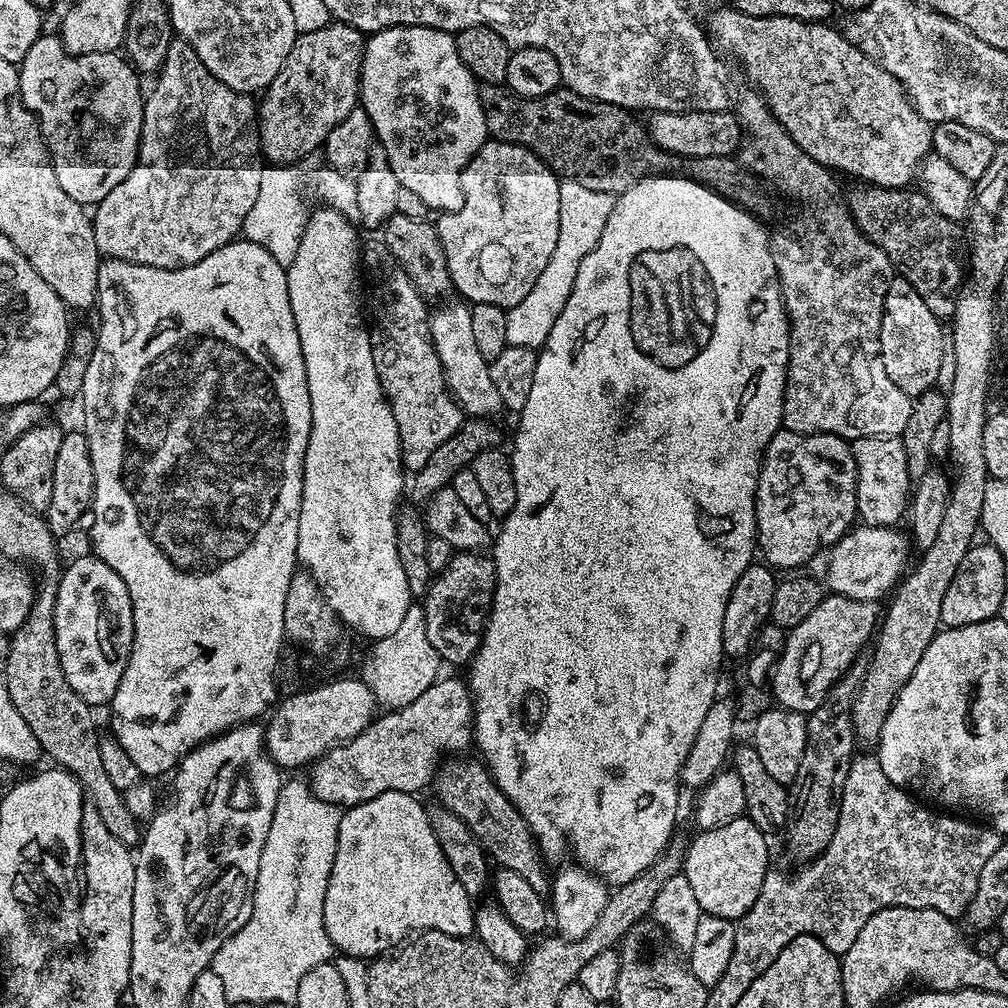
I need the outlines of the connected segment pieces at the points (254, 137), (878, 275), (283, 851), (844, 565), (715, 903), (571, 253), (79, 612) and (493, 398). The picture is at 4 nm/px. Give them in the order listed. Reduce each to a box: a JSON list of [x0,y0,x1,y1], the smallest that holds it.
[[91,38,266,268],[734,90,914,442],[210,779,342,1005],[827,524,910,601],[682,815,770,922],[506,180,616,348],[52,554,134,706],[428,303,505,418]]

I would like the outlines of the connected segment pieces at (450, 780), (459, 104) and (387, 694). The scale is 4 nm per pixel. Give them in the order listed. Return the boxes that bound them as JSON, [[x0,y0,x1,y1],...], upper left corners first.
[[434,758,550,894],[359,24,489,213],[358,607,441,709]]

